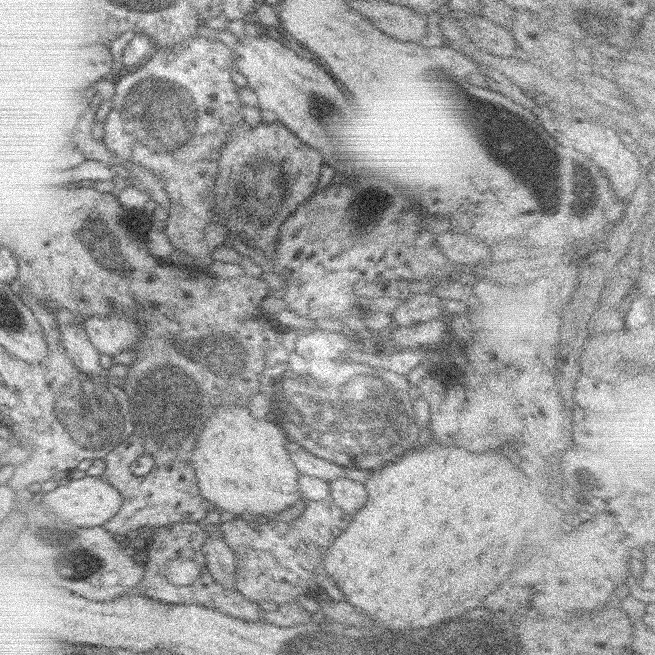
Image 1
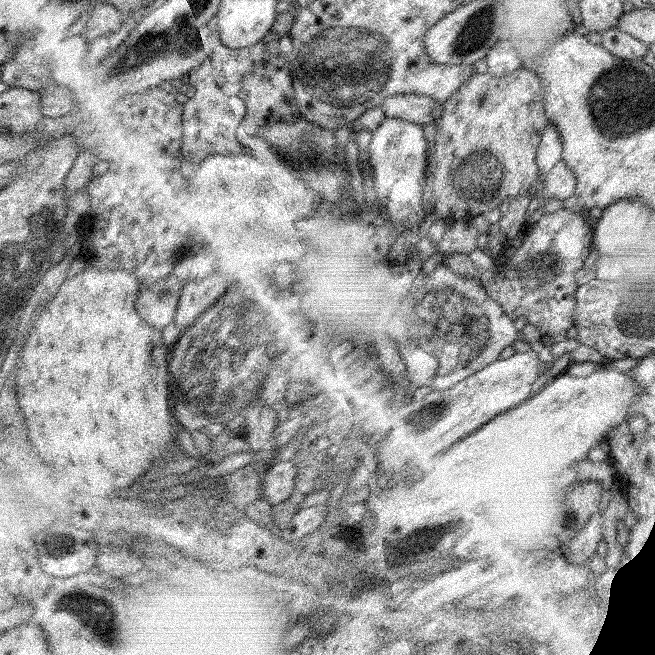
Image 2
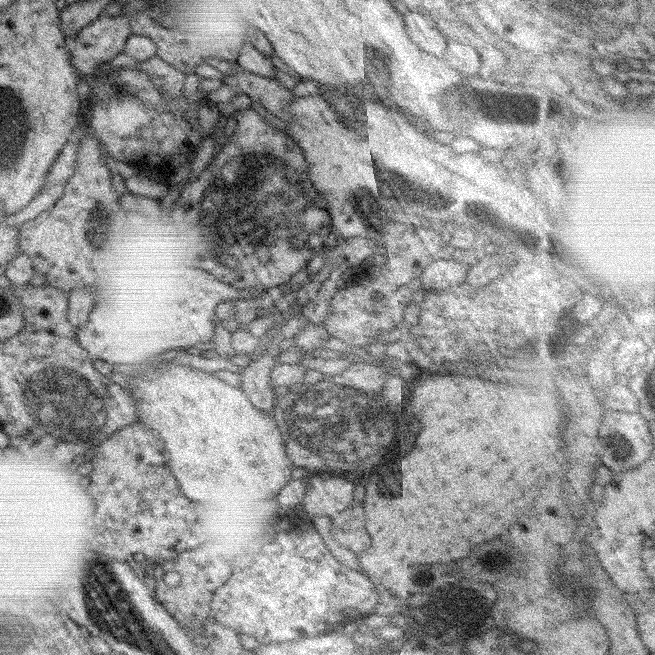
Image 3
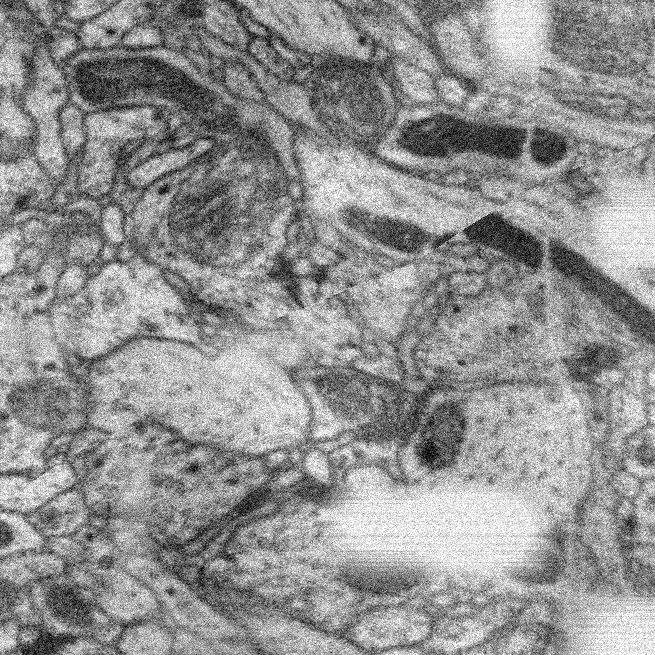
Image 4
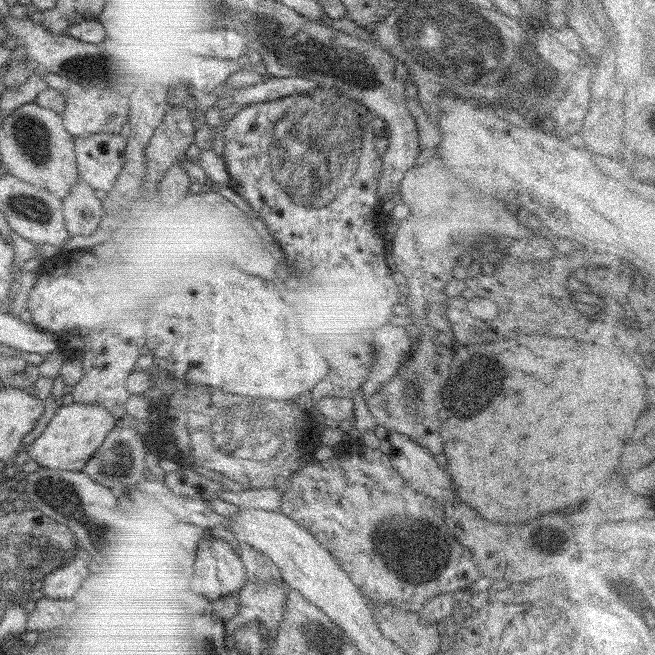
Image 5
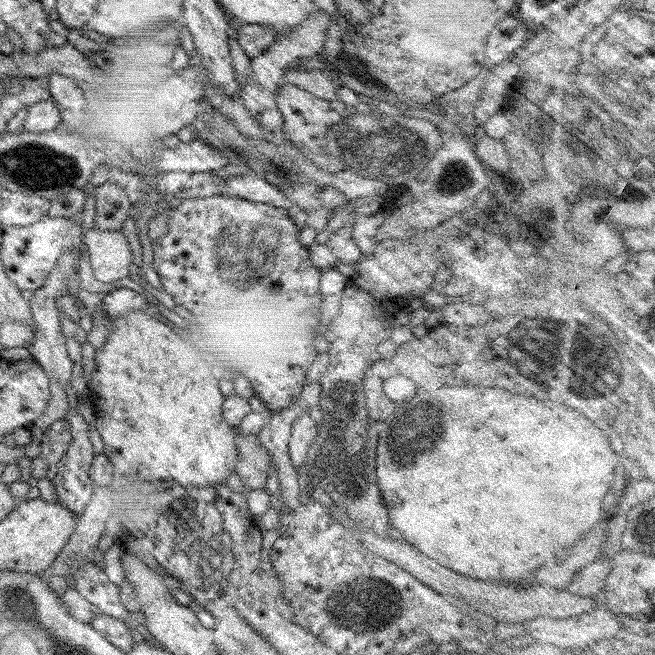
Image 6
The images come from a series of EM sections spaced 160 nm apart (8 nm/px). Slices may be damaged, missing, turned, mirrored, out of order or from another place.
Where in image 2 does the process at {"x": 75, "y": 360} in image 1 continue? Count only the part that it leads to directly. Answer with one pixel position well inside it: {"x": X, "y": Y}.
{"x": 420, "y": 110}

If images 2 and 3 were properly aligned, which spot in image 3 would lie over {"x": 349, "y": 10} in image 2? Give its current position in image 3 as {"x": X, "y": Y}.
{"x": 18, "y": 427}

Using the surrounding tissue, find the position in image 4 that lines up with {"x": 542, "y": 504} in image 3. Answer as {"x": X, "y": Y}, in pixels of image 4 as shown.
{"x": 568, "y": 510}

